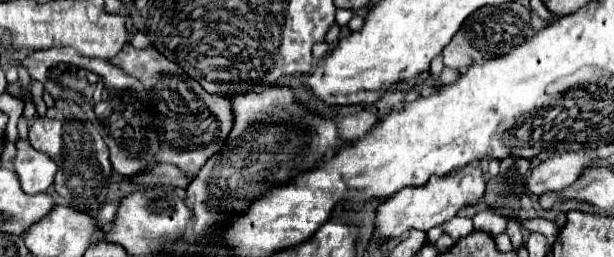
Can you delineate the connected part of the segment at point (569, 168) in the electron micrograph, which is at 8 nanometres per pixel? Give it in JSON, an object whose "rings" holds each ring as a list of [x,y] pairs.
{"rings":[[[564,152],[544,158],[532,174],[526,178],[526,190],[542,196],[546,192],[560,192],[574,184],[586,168],[590,168],[598,158],[586,152]]]}

